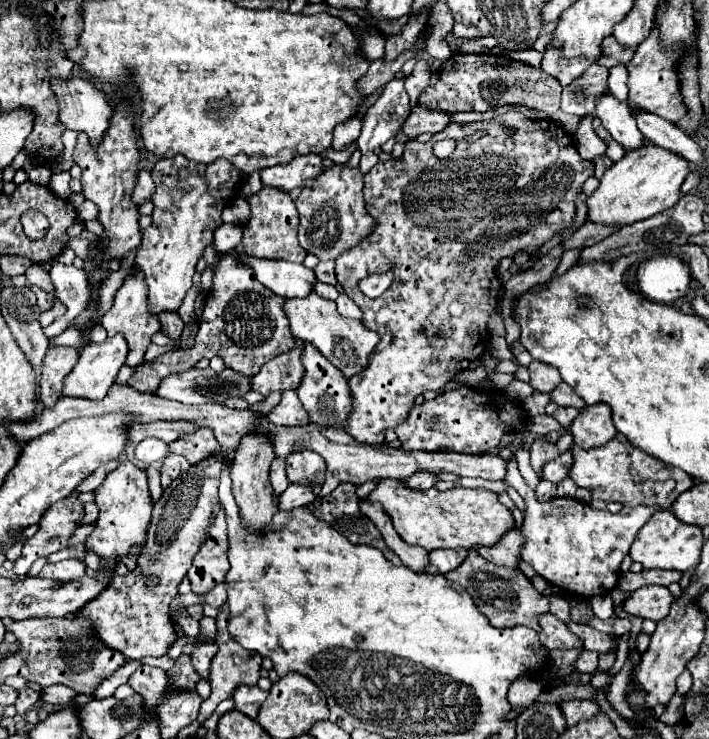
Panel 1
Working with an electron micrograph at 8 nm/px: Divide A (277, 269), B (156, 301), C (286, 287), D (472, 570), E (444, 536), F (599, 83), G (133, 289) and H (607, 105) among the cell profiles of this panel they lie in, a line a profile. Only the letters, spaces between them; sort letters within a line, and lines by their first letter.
A C
B
D
E
F
G
H

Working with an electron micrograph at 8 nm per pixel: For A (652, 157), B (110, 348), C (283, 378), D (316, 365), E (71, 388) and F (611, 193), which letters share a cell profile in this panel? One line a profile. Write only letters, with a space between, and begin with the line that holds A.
A F
B E
C
D

